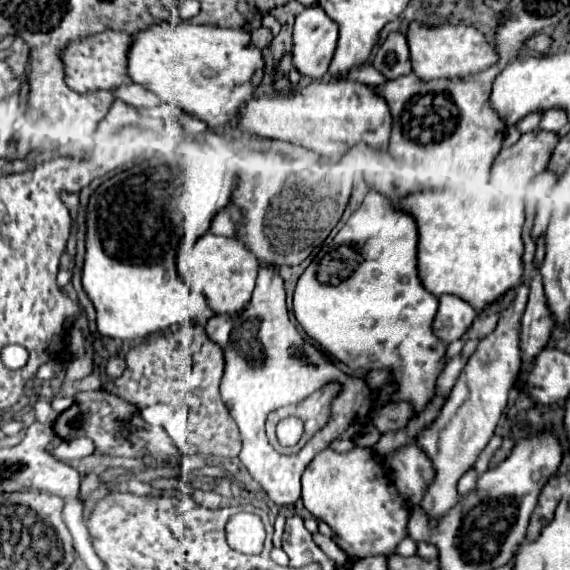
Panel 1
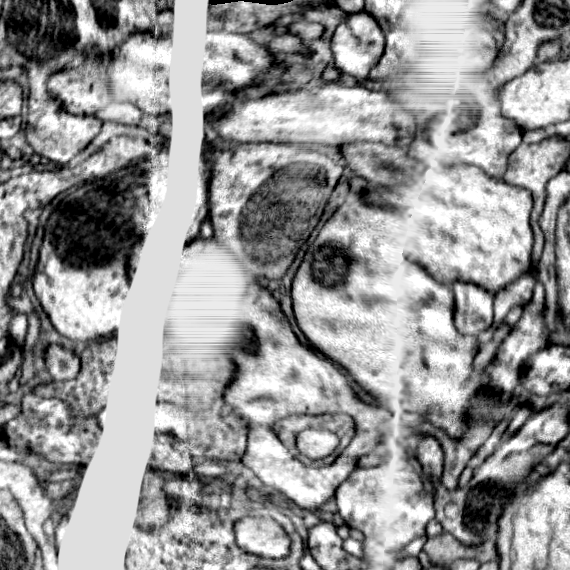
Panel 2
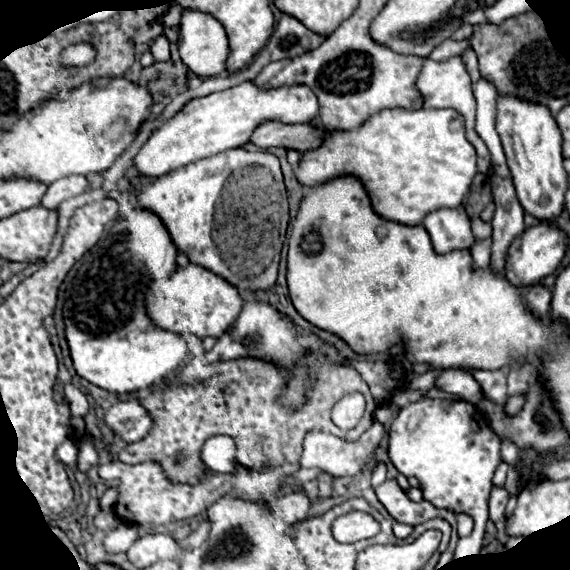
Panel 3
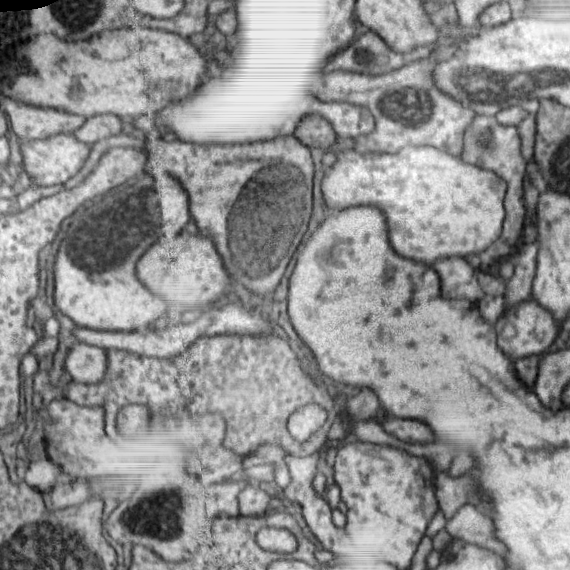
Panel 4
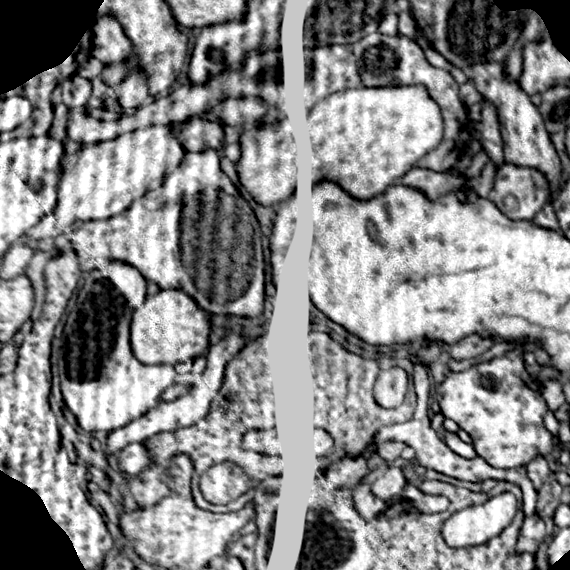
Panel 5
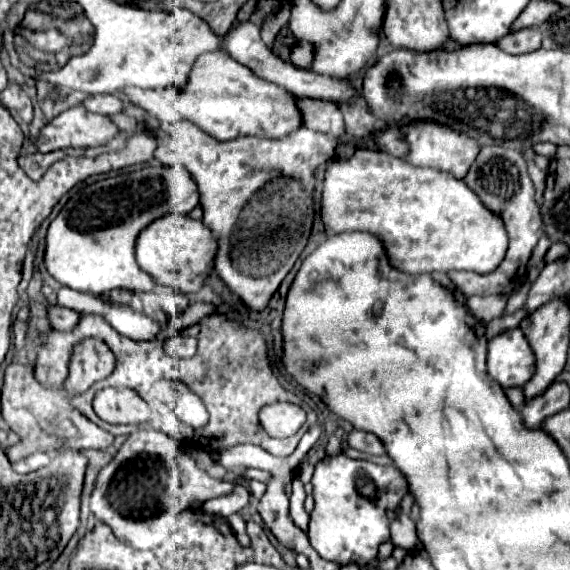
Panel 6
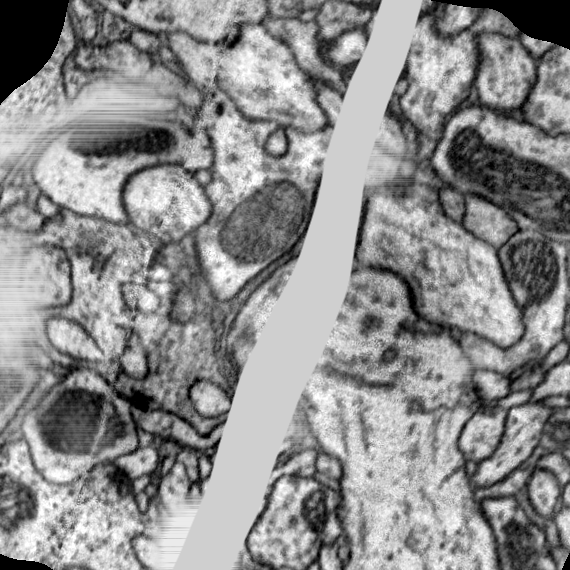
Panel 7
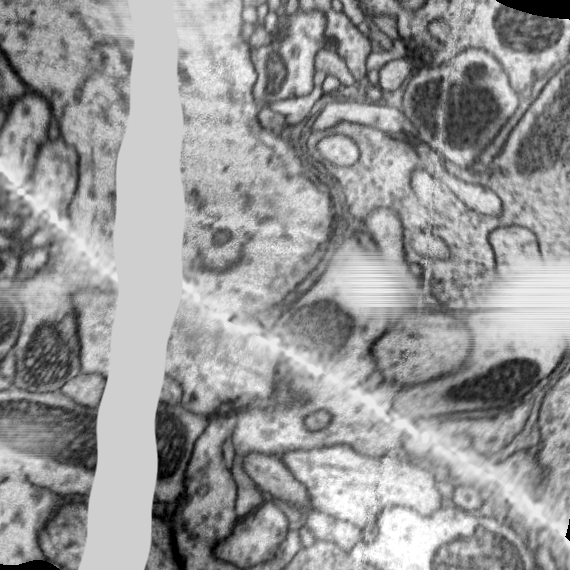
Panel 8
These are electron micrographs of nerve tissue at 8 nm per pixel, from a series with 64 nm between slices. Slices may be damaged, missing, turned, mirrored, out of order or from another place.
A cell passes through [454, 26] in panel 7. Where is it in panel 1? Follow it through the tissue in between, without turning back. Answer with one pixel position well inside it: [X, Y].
[314, 37]

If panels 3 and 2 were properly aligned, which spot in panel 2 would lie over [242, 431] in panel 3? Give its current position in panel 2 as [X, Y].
[190, 406]

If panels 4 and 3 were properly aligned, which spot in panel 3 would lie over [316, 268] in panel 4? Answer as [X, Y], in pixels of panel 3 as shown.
[309, 259]

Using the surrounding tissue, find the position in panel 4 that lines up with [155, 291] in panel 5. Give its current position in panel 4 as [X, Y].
[189, 230]

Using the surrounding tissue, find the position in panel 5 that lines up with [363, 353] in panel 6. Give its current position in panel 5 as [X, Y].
[398, 285]

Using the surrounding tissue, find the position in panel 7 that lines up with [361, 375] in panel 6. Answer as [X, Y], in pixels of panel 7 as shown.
[355, 406]

